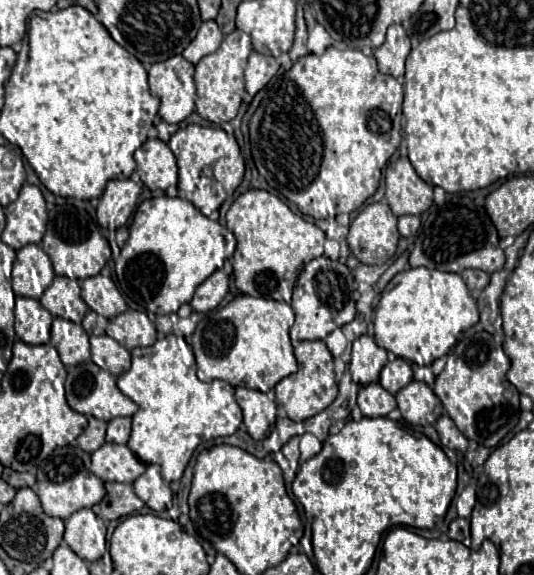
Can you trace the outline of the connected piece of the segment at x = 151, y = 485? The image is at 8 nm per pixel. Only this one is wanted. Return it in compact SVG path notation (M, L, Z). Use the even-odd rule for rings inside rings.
M146 465L144 475L134 481L134 493L154 511L166 511L172 507L172 491L162 479L158 465Z

